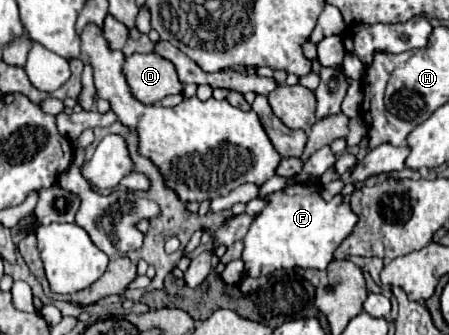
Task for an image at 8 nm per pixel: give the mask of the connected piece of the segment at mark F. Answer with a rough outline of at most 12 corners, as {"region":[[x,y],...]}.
{"region":[[315,184],[269,194],[245,274],[325,270],[357,216]]}

